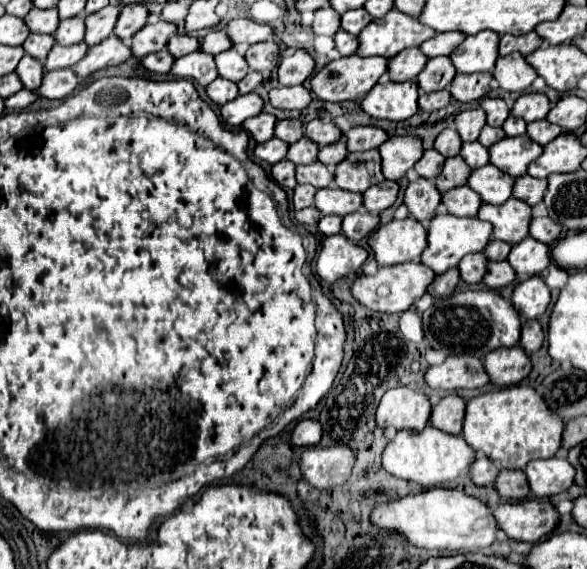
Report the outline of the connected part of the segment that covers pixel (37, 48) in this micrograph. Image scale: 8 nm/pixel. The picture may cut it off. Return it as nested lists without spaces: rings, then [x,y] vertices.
[[[28,35],[28,39],[24,41],[22,47],[34,59],[44,61],[46,55],[50,53],[50,49],[54,47],[54,37],[52,35]]]

